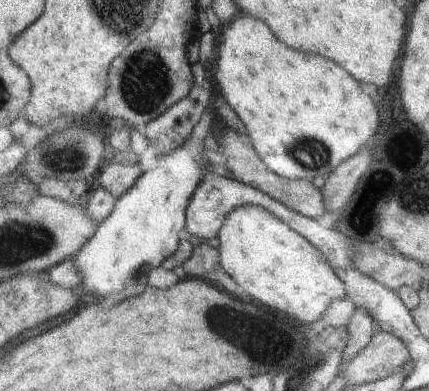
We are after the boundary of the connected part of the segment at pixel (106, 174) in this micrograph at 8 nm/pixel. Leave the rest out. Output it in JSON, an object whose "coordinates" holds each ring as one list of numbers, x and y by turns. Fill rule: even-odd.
{"coordinates":[[111,161,101,171,99,186,114,195,114,198,122,198,143,175,140,165,123,165]]}

